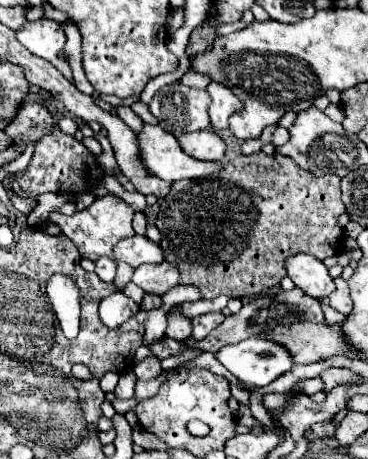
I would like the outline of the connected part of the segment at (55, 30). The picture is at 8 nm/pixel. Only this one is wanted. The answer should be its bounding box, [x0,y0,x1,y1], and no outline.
[16,18,72,80]

